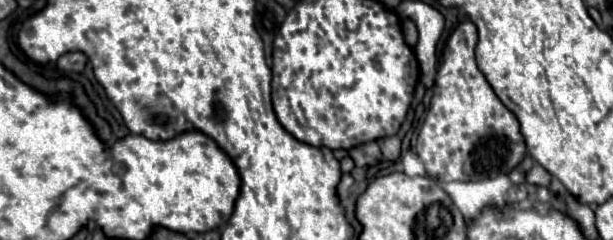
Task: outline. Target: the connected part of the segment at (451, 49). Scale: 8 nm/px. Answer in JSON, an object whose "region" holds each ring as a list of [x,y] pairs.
{"region":[[[466,20],[458,24],[446,42],[432,104],[418,134],[416,154],[424,162],[426,176],[438,182],[468,182],[510,174],[526,156],[520,122],[500,102],[484,74],[478,70],[474,48],[476,26]]]}

